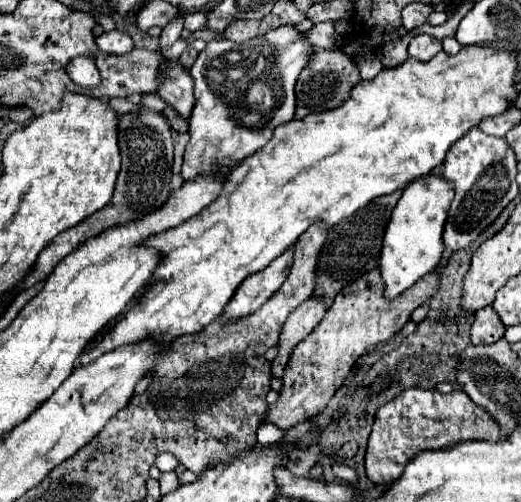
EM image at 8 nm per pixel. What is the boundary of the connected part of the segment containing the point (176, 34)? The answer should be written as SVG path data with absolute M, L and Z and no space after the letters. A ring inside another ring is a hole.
M177 17L163 29L159 37L159 49L169 49L181 37L181 31L183 31L183 17Z

